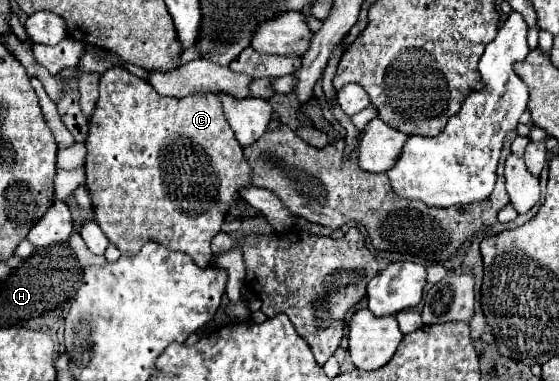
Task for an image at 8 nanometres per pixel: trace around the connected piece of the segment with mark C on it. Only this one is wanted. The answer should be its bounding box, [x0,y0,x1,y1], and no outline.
[84,67,252,267]

